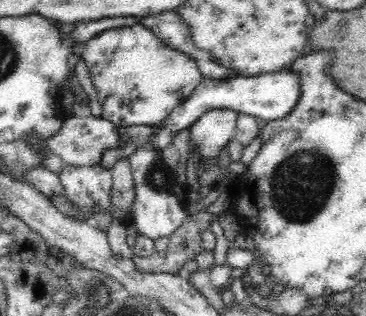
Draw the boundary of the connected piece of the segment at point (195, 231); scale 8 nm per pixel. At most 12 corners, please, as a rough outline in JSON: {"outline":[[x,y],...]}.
{"outline":[[192,208],[174,233],[155,241],[147,258],[134,255],[140,273],[176,274],[201,253],[210,213]]}

